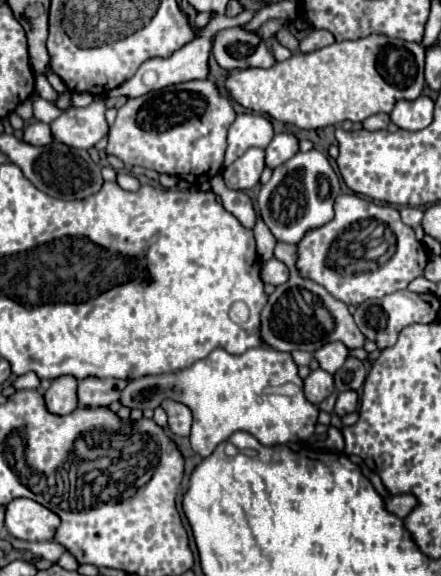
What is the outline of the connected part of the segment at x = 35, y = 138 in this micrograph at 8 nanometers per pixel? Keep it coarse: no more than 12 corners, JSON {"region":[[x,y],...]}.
{"region":[[32,122],[24,128],[24,142],[46,146],[52,142],[50,126]]}

